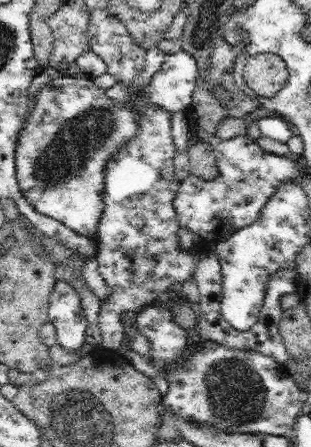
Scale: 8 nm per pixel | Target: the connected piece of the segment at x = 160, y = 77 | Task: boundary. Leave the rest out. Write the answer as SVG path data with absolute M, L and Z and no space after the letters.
M184 51L165 56L160 70L154 73L144 90L142 101L170 114L191 109L191 96L198 80L196 59Z

